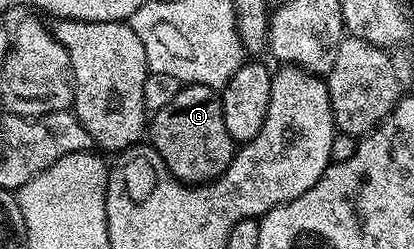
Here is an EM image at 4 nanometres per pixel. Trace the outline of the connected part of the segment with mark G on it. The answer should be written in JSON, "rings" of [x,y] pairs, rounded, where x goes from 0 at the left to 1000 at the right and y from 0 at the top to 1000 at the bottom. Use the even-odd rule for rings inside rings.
{"rings":[[[483,333],[435,345],[428,390],[418,390],[399,438],[362,466],[360,574],[394,635],[415,703],[435,735],[454,743],[507,735],[527,703],[539,703],[558,659],[558,627],[572,602],[570,578],[553,550],[553,518],[543,518],[534,394],[522,353]]]}

